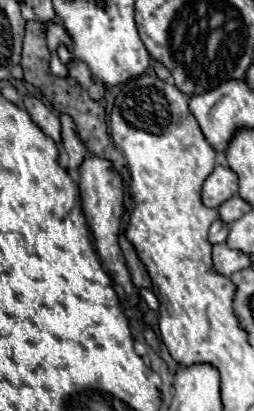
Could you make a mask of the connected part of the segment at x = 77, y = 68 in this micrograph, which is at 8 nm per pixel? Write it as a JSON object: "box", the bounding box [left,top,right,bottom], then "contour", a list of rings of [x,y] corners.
{"box":[70,63,92,89],"contour":[[[72,63],[70,67],[70,77],[82,87],[82,89],[88,89],[92,85],[92,79],[90,79],[90,71],[84,63]]]}

